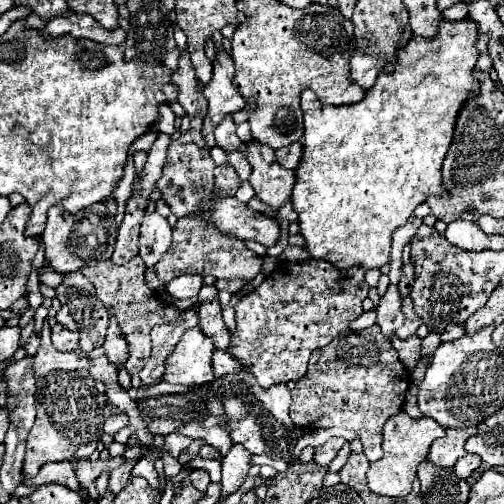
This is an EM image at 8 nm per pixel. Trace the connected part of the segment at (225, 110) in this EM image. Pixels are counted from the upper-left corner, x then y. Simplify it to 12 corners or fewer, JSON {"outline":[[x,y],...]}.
{"outline":[[219,44],[213,80],[203,90],[205,122],[243,110],[233,60]]}

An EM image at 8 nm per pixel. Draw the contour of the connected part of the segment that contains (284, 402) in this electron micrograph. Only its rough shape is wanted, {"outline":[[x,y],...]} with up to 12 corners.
{"outline":[[241,370],[225,392],[233,442],[289,462],[297,444],[285,384]]}

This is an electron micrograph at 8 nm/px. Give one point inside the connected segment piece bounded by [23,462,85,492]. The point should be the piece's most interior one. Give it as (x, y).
(62, 472)

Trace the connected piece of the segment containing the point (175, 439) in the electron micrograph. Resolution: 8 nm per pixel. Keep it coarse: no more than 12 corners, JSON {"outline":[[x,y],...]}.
{"outline":[[177,434],[165,436],[163,448],[177,456],[185,450],[193,440]]}

